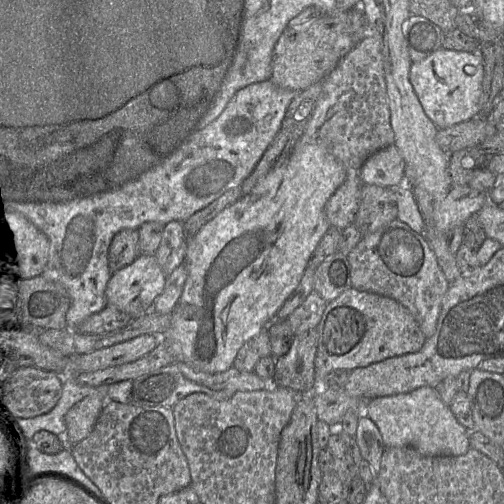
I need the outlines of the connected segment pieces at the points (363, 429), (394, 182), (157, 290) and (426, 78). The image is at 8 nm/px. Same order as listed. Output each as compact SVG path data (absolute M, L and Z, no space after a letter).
M360 415L354 437L363 459L378 474L385 449L382 435L375 423L366 415Z
M390 145L371 155L362 165L359 177L366 186L400 186L405 180L405 165L396 146Z
M140 254L133 263L112 273L105 291L107 306L113 306L132 319L137 319L152 310L154 302L164 290L167 277L156 255Z
M439 48L420 61L412 62L409 80L427 117L445 128L469 120L479 113L484 62L480 52Z

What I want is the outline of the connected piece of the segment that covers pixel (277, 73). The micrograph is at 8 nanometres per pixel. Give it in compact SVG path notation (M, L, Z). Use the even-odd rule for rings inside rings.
M347 11L334 12L303 25L287 27L273 50L270 81L283 89L303 91L323 81L353 47Z

